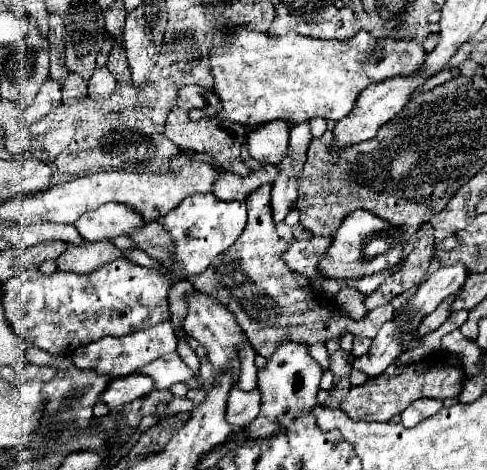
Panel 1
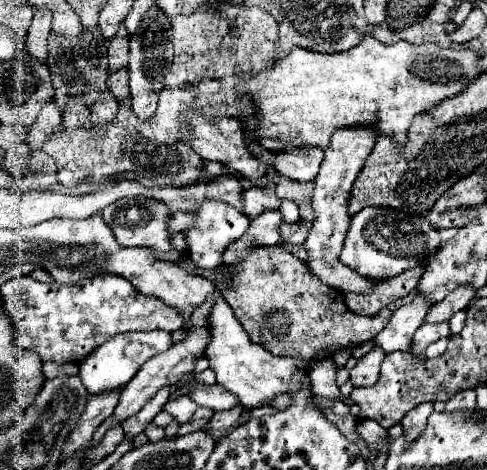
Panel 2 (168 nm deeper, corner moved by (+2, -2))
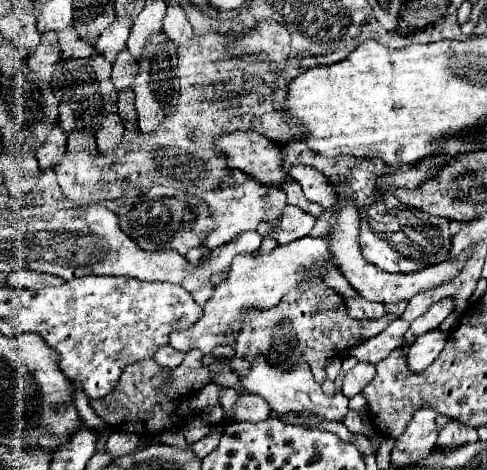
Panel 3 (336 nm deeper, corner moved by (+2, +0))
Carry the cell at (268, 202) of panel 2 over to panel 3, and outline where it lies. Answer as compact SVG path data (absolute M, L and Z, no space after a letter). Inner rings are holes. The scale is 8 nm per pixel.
M286 205L286 209L280 213L278 217L278 223L272 225L272 223L260 223L258 225L258 233L266 239L266 237L272 237L278 241L278 245L286 245L286 243L292 243L300 237L306 237L312 227L314 227L316 219L308 213L304 213L302 209L298 207L292 207L292 205Z

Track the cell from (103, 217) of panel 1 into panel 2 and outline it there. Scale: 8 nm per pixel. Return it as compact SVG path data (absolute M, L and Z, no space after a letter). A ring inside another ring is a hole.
M130 197L118 199L110 203L106 211L102 211L104 221L112 227L120 245L126 247L152 247L156 251L170 251L172 233L166 229L166 205L158 203L158 199L146 197ZM130 207L144 207L136 225L130 225L126 215Z

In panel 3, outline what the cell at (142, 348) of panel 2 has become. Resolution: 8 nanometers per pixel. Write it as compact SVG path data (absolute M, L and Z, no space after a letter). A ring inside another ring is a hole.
M162 345L156 353L154 353L154 361L166 369L172 369L176 365L180 365L184 359L184 355L180 351L170 349L170 345Z

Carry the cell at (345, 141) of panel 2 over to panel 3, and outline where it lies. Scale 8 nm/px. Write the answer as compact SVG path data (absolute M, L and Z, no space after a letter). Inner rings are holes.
M328 177L328 183L332 187L332 191L336 193L336 223L330 229L330 233L326 235L326 241L330 243L330 261L334 261L334 265L338 267L338 271L348 279L348 283L356 289L356 293L360 293L364 299L368 301L380 301L380 303L400 303L400 301L408 301L414 293L422 291L422 289L430 289L430 287L438 287L446 281L450 281L450 277L454 277L454 273L458 273L458 269L462 269L462 261L444 261L414 273L386 273L382 269L376 269L374 265L370 265L368 261L362 261L360 249L358 249L358 223L360 223L360 215L356 209L356 201L352 197L352 191L340 189L338 181L340 177Z

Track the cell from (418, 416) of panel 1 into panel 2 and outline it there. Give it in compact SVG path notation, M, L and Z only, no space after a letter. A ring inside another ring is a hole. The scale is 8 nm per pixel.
M422 403L422 405L414 407L402 419L402 427L404 427L404 433L406 433L406 443L412 443L418 435L422 435L422 431L426 429L426 421L428 421L432 411L434 411L432 403Z

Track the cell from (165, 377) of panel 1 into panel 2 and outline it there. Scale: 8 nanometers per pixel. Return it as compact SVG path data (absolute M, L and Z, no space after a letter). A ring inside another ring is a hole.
M188 379L184 385L190 387L190 391L188 391L190 399L194 399L198 405L210 407L214 411L228 411L230 407L238 407L240 405L240 399L234 393L226 391L218 383L214 387L206 387L206 385L196 385L194 379Z

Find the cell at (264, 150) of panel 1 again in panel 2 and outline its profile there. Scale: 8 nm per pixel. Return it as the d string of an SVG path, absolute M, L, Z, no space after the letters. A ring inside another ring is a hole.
M306 147L296 151L276 153L276 171L294 181L314 181L318 175L318 167L324 159L324 151L318 147Z

